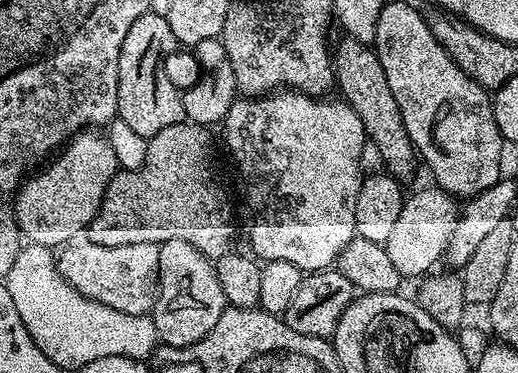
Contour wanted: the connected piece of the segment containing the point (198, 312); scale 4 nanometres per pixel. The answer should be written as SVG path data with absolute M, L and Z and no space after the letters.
M171 238L160 245L159 287L151 315L161 344L186 348L211 334L215 322L219 322L219 314L225 312L223 286L219 286L214 261L195 250L195 246L179 242L179 238Z

